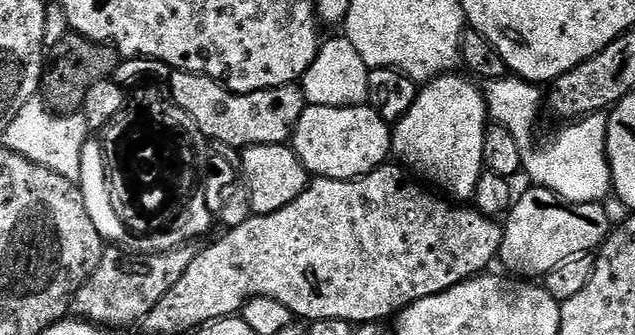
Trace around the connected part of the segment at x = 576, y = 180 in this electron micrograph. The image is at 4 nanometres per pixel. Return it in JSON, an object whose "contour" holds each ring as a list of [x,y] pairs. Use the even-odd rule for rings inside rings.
{"contour":[[[518,78],[488,80],[485,84],[485,99],[488,117],[494,123],[505,126],[505,130],[513,134],[517,146],[521,146],[523,151],[522,171],[525,176],[527,172],[532,185],[547,188],[567,204],[603,204],[606,196],[612,195],[611,167],[607,157],[607,112],[595,112],[592,116],[585,116],[568,123],[556,134],[555,141],[551,145],[543,144],[538,148],[535,145],[535,127],[539,124],[539,111],[544,111],[545,108],[545,96],[536,85]]]}

